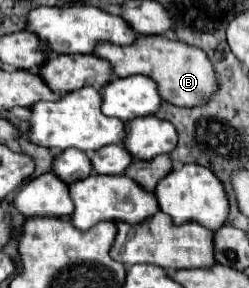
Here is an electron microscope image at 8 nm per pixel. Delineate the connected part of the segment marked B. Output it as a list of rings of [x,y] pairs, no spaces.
[[[139,35],[127,47],[119,47],[113,43],[97,43],[95,55],[107,59],[117,77],[129,77],[137,73],[151,77],[157,83],[161,99],[177,107],[201,105],[217,89],[215,71],[205,51],[199,47],[191,47],[183,41],[171,41],[161,35]]]

